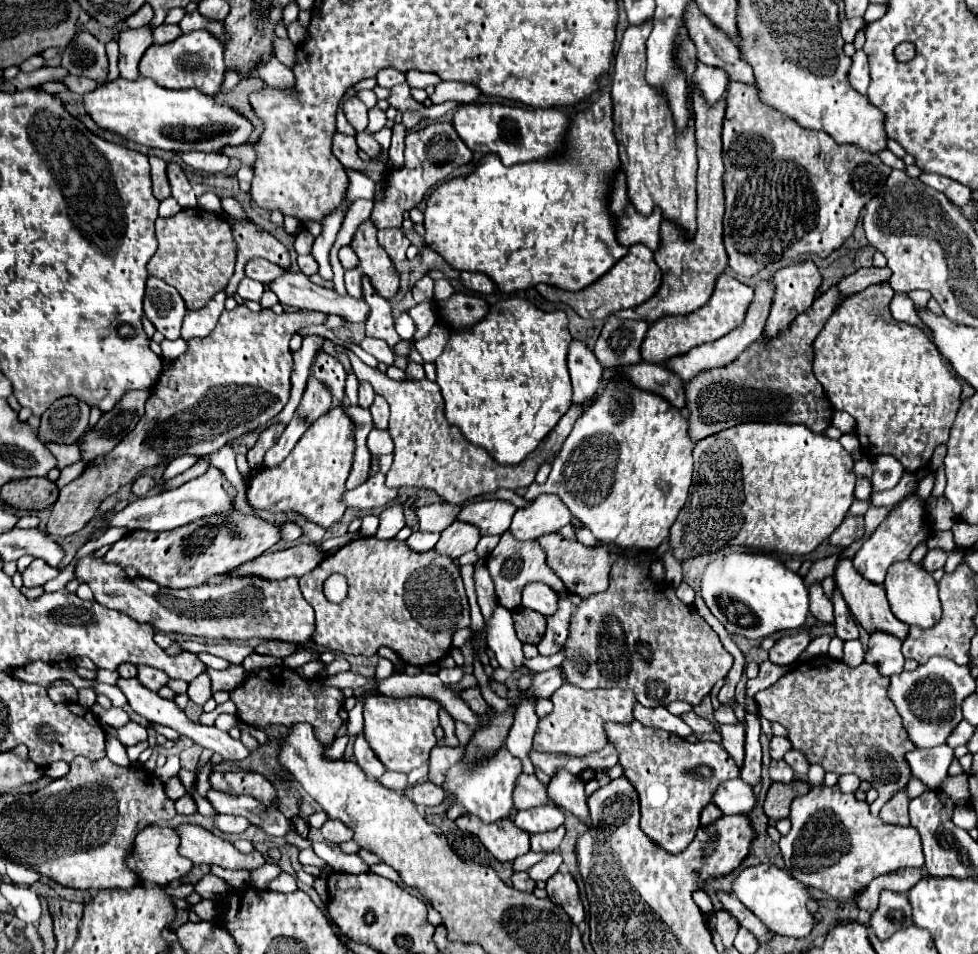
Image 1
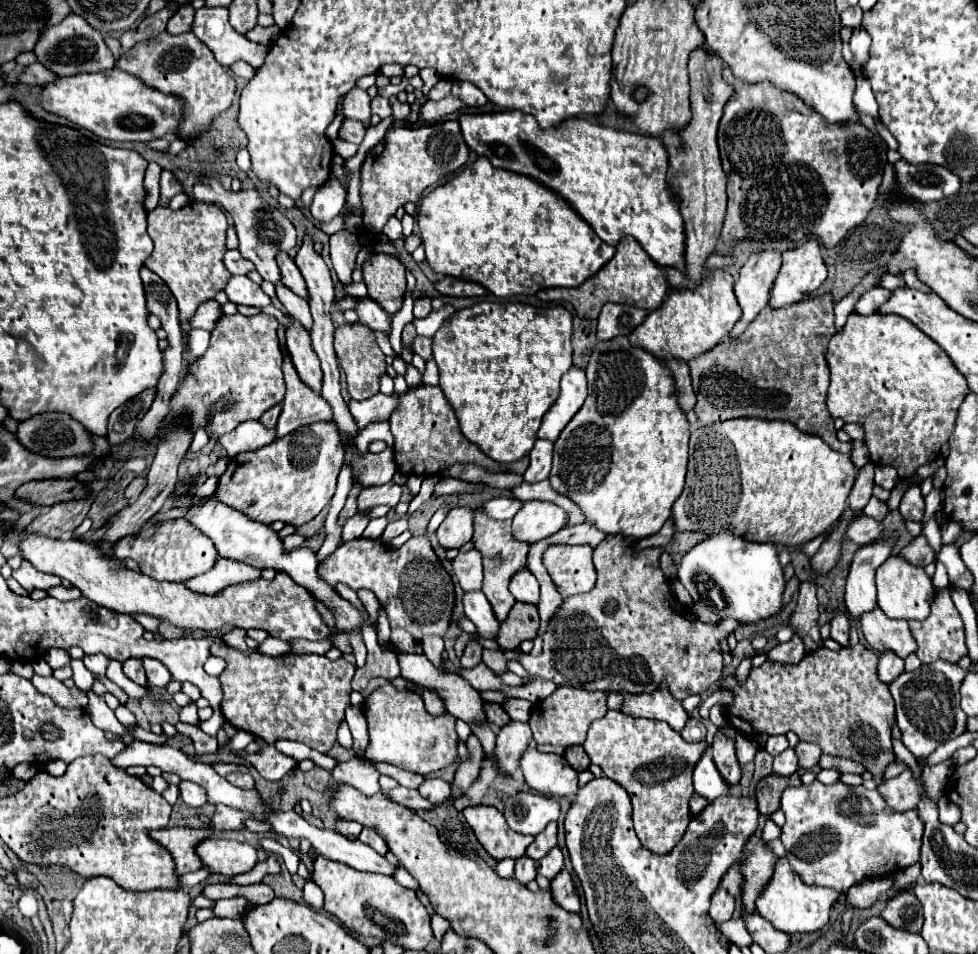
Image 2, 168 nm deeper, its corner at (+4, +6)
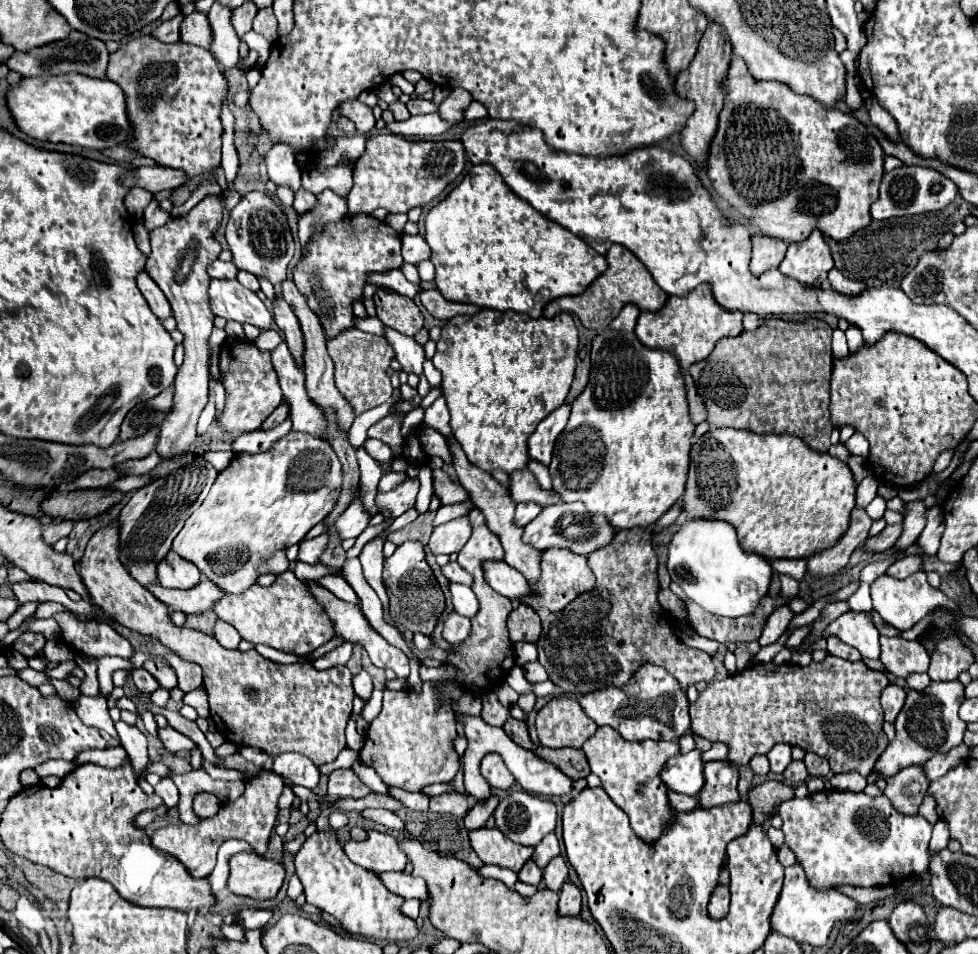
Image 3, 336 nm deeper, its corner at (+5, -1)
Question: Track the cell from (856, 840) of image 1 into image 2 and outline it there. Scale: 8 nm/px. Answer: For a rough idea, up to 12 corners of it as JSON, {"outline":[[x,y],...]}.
{"outline":[[841,781],[789,787],[799,877],[847,893],[919,861],[923,821]]}

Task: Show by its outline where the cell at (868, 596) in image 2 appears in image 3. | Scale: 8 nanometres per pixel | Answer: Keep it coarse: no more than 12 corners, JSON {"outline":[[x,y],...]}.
{"outline":[[846,612],[828,624],[826,636],[878,658],[872,612]]}

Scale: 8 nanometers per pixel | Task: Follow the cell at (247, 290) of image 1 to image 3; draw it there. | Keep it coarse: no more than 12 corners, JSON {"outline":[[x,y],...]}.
{"outline":[[212,280],[216,316],[270,328],[264,302],[238,280]]}

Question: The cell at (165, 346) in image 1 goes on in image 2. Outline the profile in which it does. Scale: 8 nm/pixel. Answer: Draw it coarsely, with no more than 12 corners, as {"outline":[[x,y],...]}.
{"outline":[[195,329],[189,335],[189,355],[205,355],[211,331]]}

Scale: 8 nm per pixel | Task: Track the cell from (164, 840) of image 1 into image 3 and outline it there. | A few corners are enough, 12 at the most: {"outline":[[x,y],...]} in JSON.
{"outline":[[260,770],[236,802],[198,826],[156,830],[152,846],[192,878],[214,870],[228,838],[262,856],[284,778]]}

